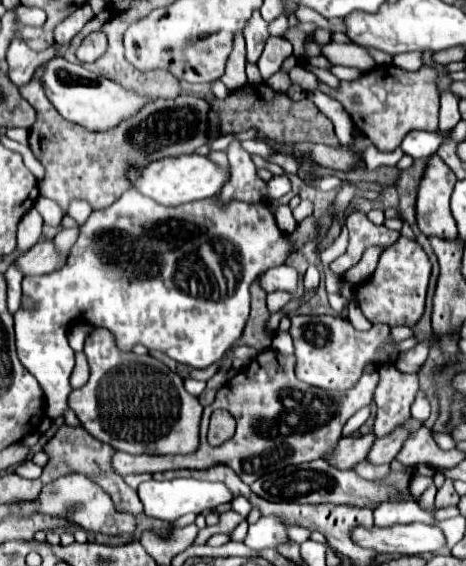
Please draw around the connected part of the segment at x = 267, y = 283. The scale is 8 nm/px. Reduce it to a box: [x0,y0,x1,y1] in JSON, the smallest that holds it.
[258,264,298,294]

